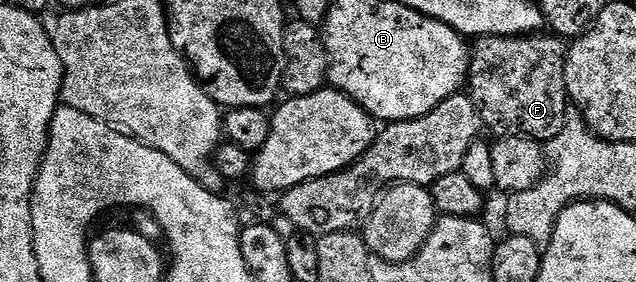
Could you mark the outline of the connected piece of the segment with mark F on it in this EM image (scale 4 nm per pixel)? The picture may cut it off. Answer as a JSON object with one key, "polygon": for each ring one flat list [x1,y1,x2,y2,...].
{"polygon":[[554,34,530,36,481,36,469,48,469,75,465,81,477,114,481,114,484,129,499,132,500,137,524,136,527,140,546,142,567,125,569,97,565,82,567,48]]}

